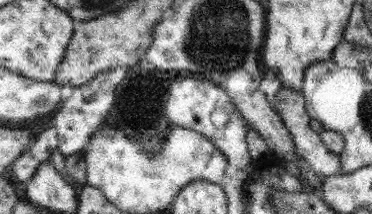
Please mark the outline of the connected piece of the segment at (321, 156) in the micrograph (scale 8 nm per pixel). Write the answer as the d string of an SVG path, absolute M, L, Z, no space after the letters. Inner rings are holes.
M282 87L274 97L274 108L282 119L284 127L288 129L294 143L295 155L302 161L310 165L310 169L318 175L336 176L340 174L340 159L338 154L329 151L326 144L320 139L320 136L310 127L311 117L305 110L304 94L294 88Z

